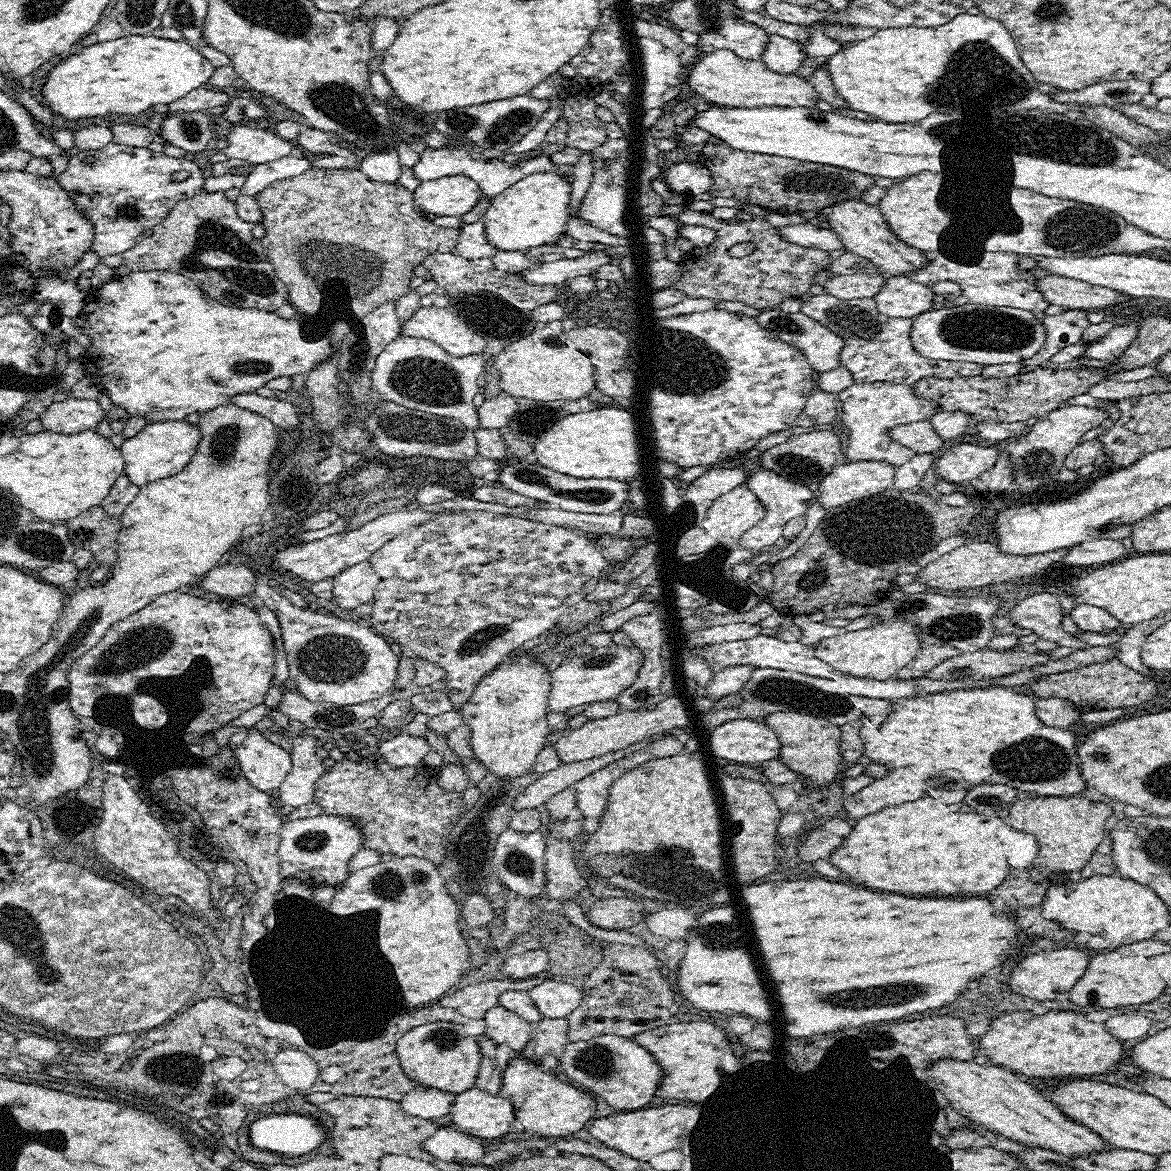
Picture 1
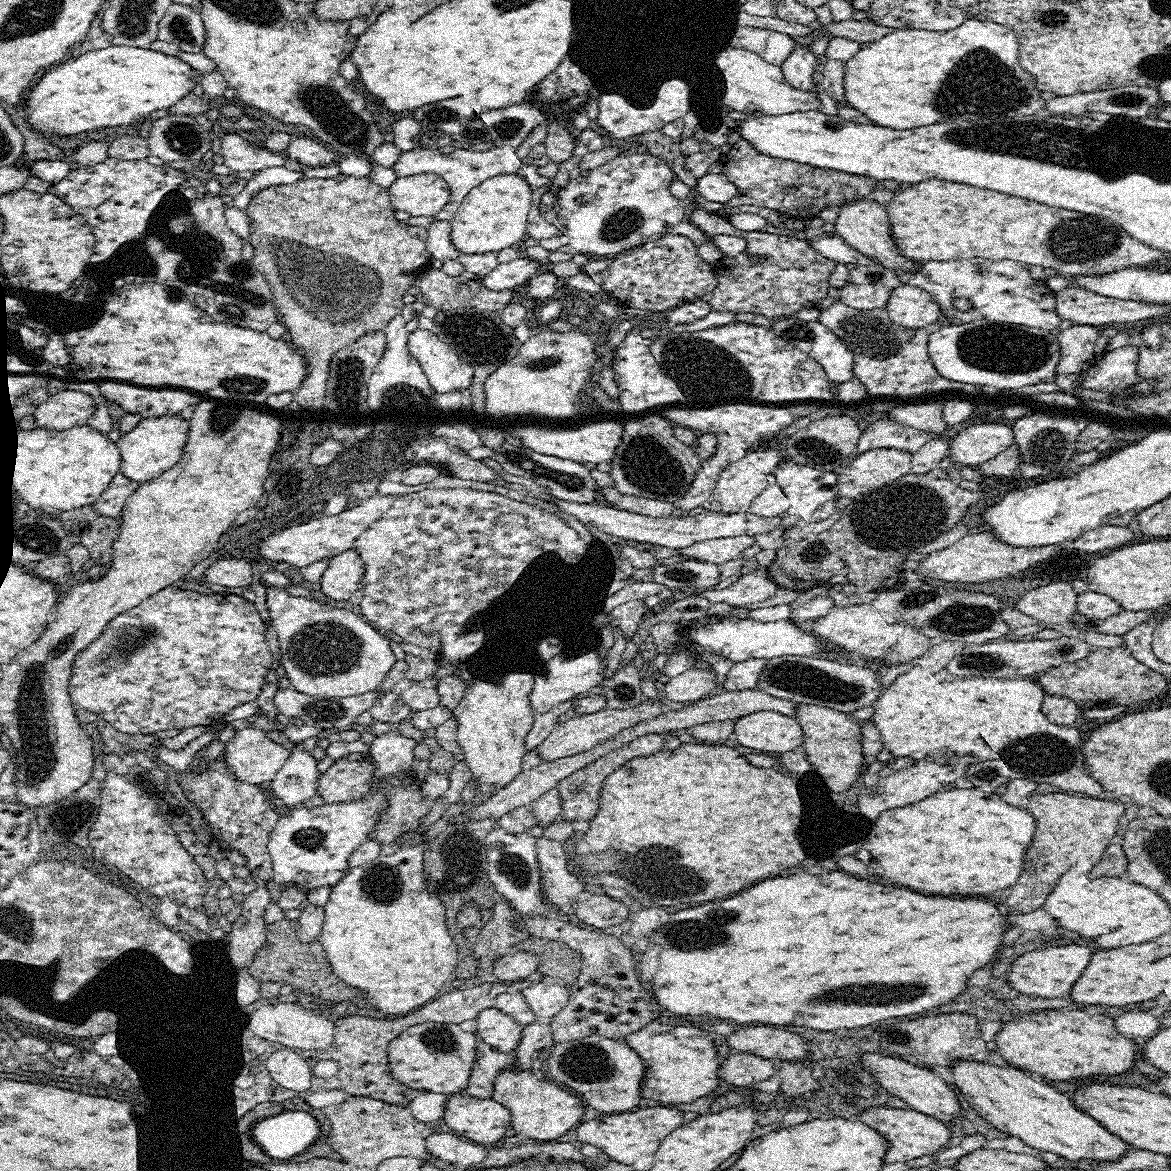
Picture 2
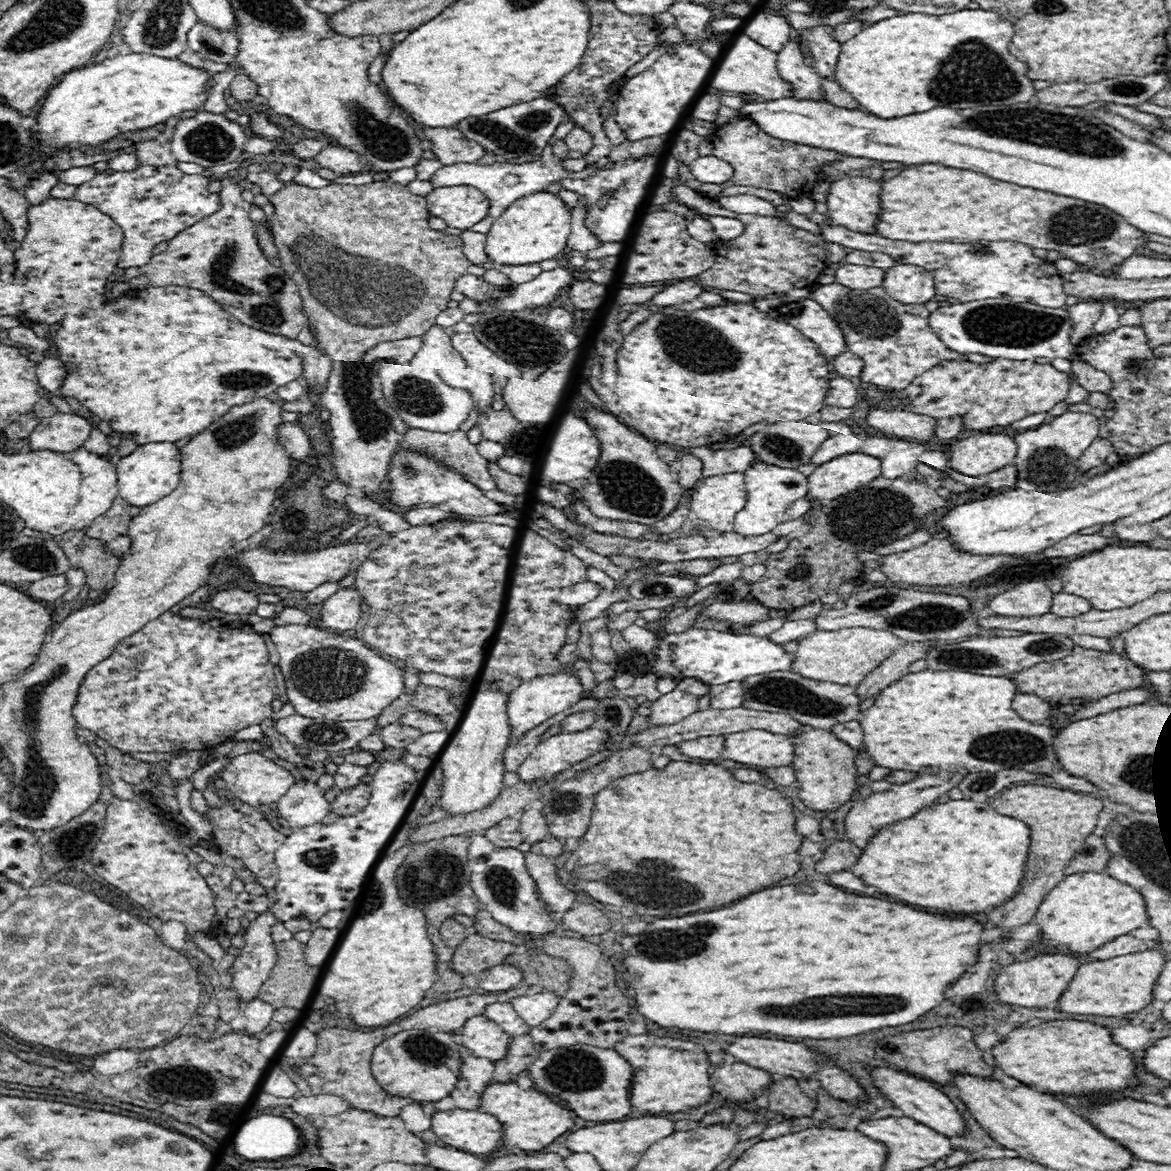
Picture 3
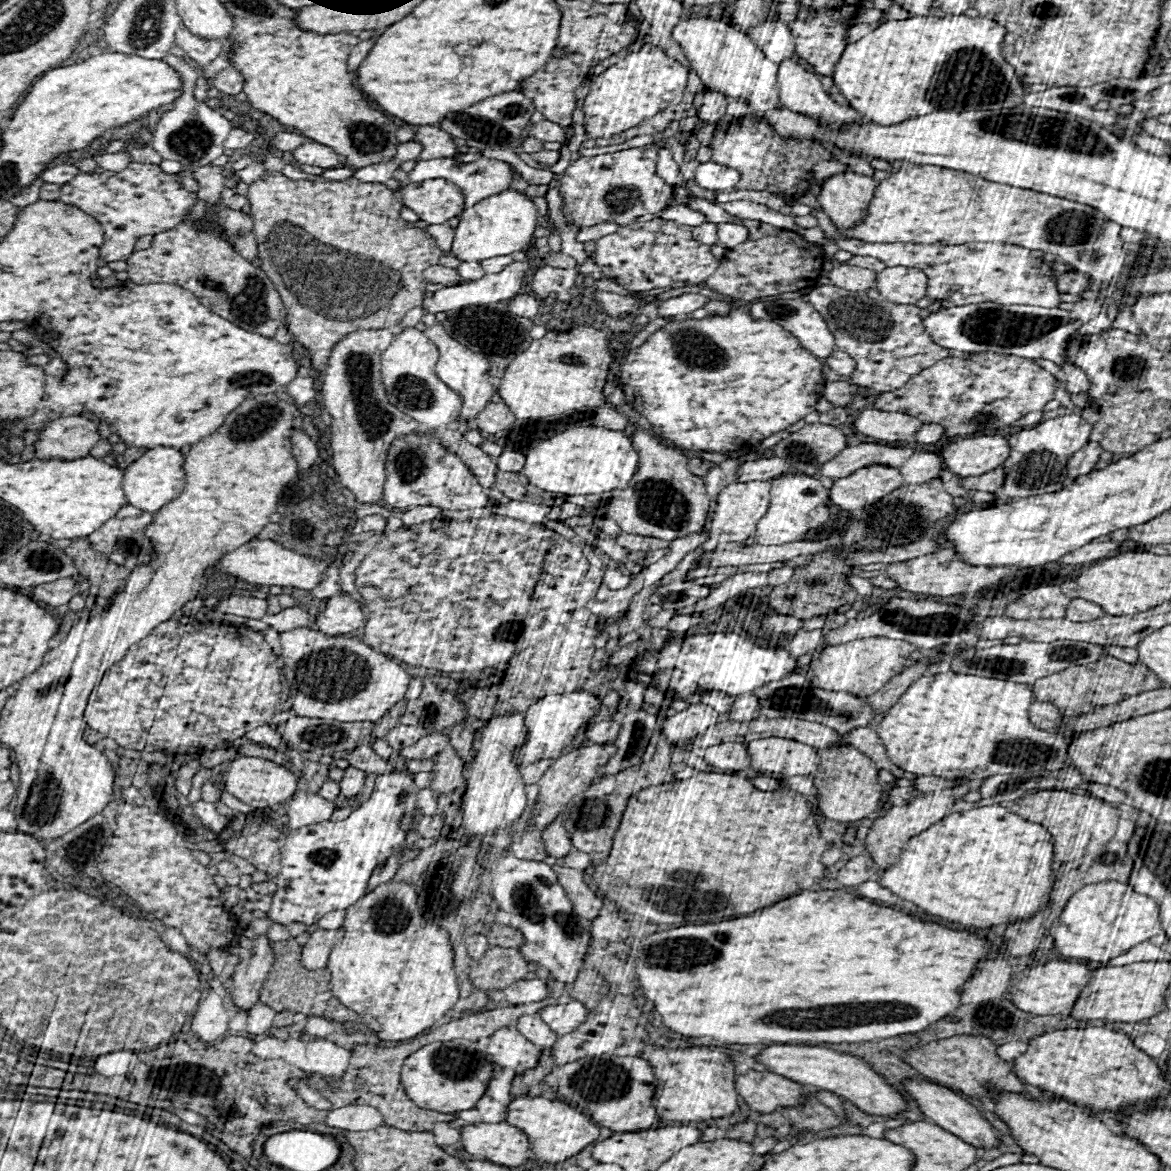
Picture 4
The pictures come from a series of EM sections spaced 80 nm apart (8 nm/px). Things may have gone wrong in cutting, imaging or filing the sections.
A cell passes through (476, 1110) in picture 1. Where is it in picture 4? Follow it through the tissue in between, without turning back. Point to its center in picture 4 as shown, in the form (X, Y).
(501, 1143)

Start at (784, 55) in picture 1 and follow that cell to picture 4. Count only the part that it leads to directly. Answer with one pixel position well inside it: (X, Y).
(801, 91)

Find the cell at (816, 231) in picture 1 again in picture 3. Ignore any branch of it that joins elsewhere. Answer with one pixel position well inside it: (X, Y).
(1008, 271)

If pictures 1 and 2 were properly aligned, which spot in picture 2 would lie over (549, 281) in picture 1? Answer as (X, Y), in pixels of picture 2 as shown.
(513, 280)

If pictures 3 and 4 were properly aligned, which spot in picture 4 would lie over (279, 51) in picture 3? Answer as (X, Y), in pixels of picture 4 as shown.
(259, 46)

